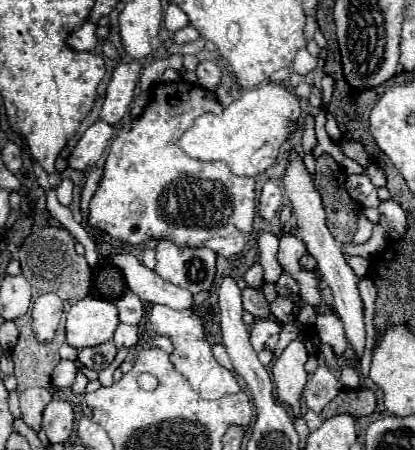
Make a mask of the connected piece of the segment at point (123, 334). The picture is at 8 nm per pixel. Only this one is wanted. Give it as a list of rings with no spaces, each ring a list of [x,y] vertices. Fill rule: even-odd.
[[[118,324],[114,332],[114,344],[118,350],[122,348],[132,348],[140,340],[140,328],[138,326],[128,326],[128,324]]]

